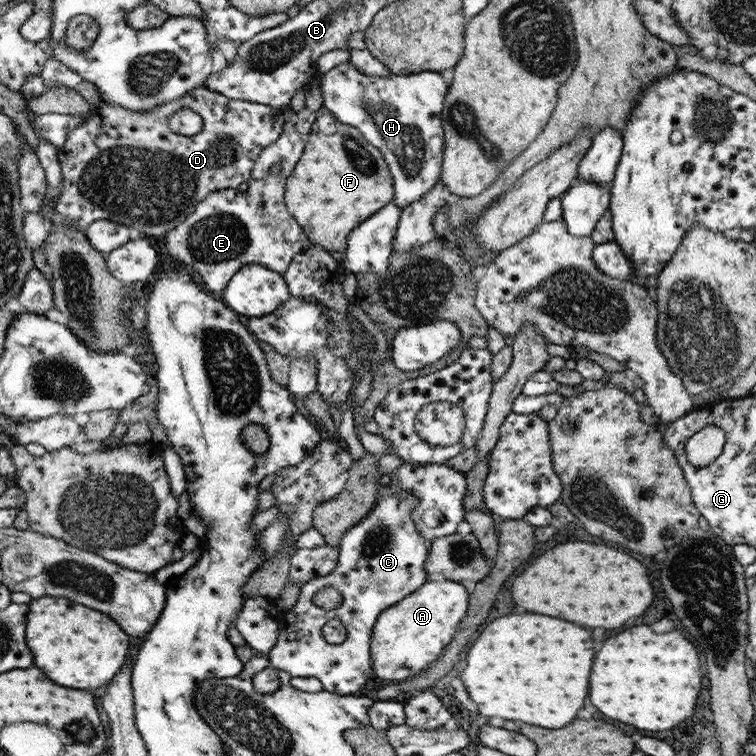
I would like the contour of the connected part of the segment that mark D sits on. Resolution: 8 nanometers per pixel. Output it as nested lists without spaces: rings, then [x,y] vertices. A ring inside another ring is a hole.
[[[200,87],[148,111],[132,111],[122,105],[101,103],[98,114],[74,128],[64,146],[58,149],[63,171],[62,193],[56,206],[58,217],[80,230],[85,230],[98,220],[108,219],[135,228],[141,236],[158,238],[167,235],[209,195],[228,188],[243,187],[252,176],[261,152],[277,142],[284,134],[286,122],[295,114],[290,108],[279,109],[254,101],[234,100],[223,93]],[[182,108],[192,108],[203,118],[199,133],[185,136],[170,130],[169,116]]]

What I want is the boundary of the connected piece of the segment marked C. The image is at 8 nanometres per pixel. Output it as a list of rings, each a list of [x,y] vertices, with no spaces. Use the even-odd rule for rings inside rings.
[[[381,474],[378,502],[366,518],[345,531],[338,546],[336,570],[303,584],[296,604],[286,610],[282,640],[278,640],[276,647],[266,655],[270,662],[274,660],[274,668],[280,668],[282,674],[288,672],[291,678],[317,678],[324,685],[324,691],[340,696],[359,694],[375,676],[370,646],[380,612],[398,604],[428,581],[424,567],[429,554],[428,544],[412,520],[416,503],[418,498],[406,490],[394,496],[389,475]],[[328,586],[340,592],[342,603],[331,610],[313,606],[313,595]],[[330,619],[340,619],[346,627],[347,640],[342,644],[329,644],[324,639],[322,628]]]

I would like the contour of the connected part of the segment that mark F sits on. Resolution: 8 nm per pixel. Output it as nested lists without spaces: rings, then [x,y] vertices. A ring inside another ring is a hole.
[[[324,107],[319,114],[322,118],[328,118],[328,122],[326,126],[315,122],[314,128],[307,134],[302,155],[290,177],[286,179],[285,206],[308,234],[312,245],[320,244],[331,252],[344,252],[350,230],[354,230],[358,224],[365,222],[380,208],[384,208],[390,200],[393,201],[392,176],[388,172],[388,164],[382,158],[382,152],[374,148],[358,129],[338,120]]]

